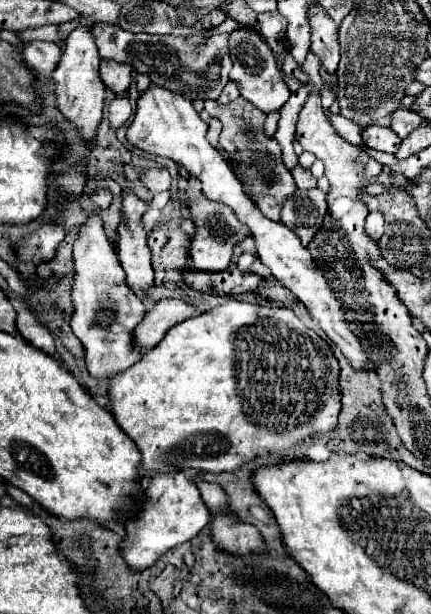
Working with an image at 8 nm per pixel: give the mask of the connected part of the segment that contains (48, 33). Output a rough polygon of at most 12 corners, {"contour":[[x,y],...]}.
{"contour":[[57,25],[19,32],[23,40],[43,40],[58,45],[63,40]]}

